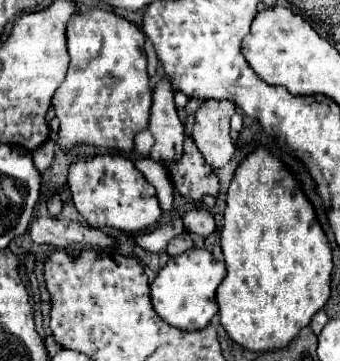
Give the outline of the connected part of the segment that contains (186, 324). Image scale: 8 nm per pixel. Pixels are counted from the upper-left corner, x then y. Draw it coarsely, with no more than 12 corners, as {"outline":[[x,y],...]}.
{"outline":[[189,249],[151,283],[155,311],[197,331],[219,313],[225,263]]}

